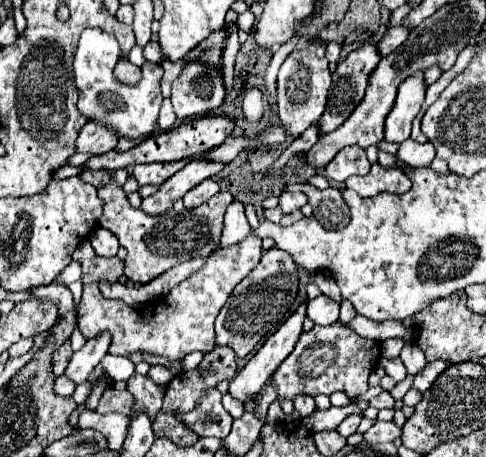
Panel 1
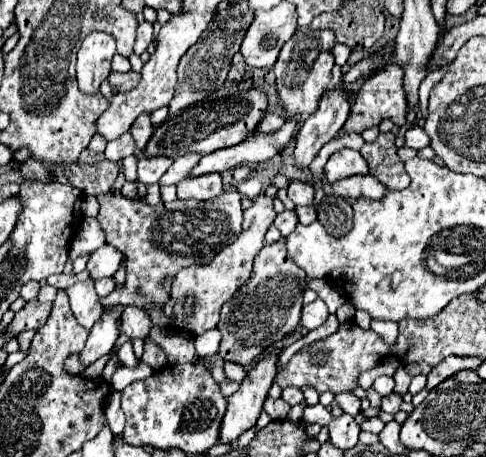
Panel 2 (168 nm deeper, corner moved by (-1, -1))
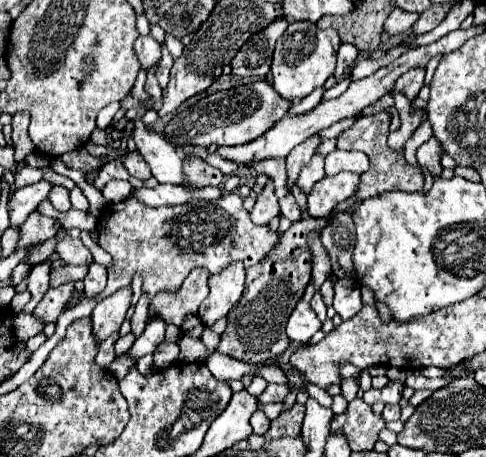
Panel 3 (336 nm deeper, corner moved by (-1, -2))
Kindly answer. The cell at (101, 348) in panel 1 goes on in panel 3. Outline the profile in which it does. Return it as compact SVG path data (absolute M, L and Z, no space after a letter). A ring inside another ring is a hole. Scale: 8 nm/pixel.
M120 288L120 292L114 292L112 296L106 296L100 300L92 312L94 322L94 336L98 342L104 342L110 334L118 332L126 312L132 302L132 288Z

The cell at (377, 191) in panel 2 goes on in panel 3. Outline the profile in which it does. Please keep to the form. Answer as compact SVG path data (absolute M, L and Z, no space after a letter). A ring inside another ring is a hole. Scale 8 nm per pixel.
M340 172L336 176L324 176L320 182L312 186L312 194L308 198L308 216L324 218L332 212L332 208L352 196L358 188L360 176L352 172Z

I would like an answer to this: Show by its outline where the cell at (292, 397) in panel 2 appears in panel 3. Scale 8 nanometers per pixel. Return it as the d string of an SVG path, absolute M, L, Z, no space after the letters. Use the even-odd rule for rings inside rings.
M268 384L262 394L258 394L258 404L264 406L268 402L282 402L290 390L282 384Z

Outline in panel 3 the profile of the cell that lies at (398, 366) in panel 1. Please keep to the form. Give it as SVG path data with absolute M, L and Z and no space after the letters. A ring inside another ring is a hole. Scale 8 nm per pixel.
M388 382L384 388L380 390L366 390L364 392L364 402L366 404L374 404L374 402L384 402L384 404L398 404L402 398L402 390L404 390L404 382Z

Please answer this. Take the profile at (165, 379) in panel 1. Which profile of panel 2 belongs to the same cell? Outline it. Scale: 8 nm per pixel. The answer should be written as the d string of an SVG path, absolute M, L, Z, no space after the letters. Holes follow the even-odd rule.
M146 339L142 361L144 361L146 365L150 365L154 371L158 371L160 367L166 365L166 353L164 353L160 347L156 347L150 339Z

